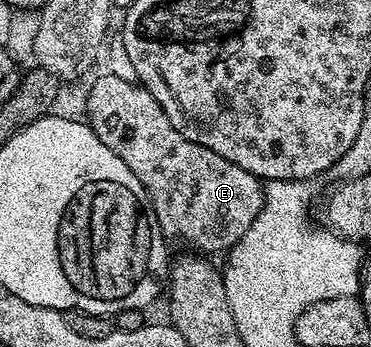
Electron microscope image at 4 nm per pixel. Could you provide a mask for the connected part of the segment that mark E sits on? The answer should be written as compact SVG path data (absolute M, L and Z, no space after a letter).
M113 74L97 77L87 99L86 113L89 128L95 137L99 137L99 141L103 141L103 145L107 145L107 149L118 155L123 165L127 165L127 169L139 177L139 185L143 185L151 201L161 231L170 240L182 239L193 246L190 248L201 253L225 253L237 244L243 233L247 233L251 221L259 217L265 204L262 180L247 173L247 169L239 169L239 165L219 157L219 153L211 153L211 149L183 137L183 133L171 125L159 101L155 101L153 94L140 82L125 81Z

